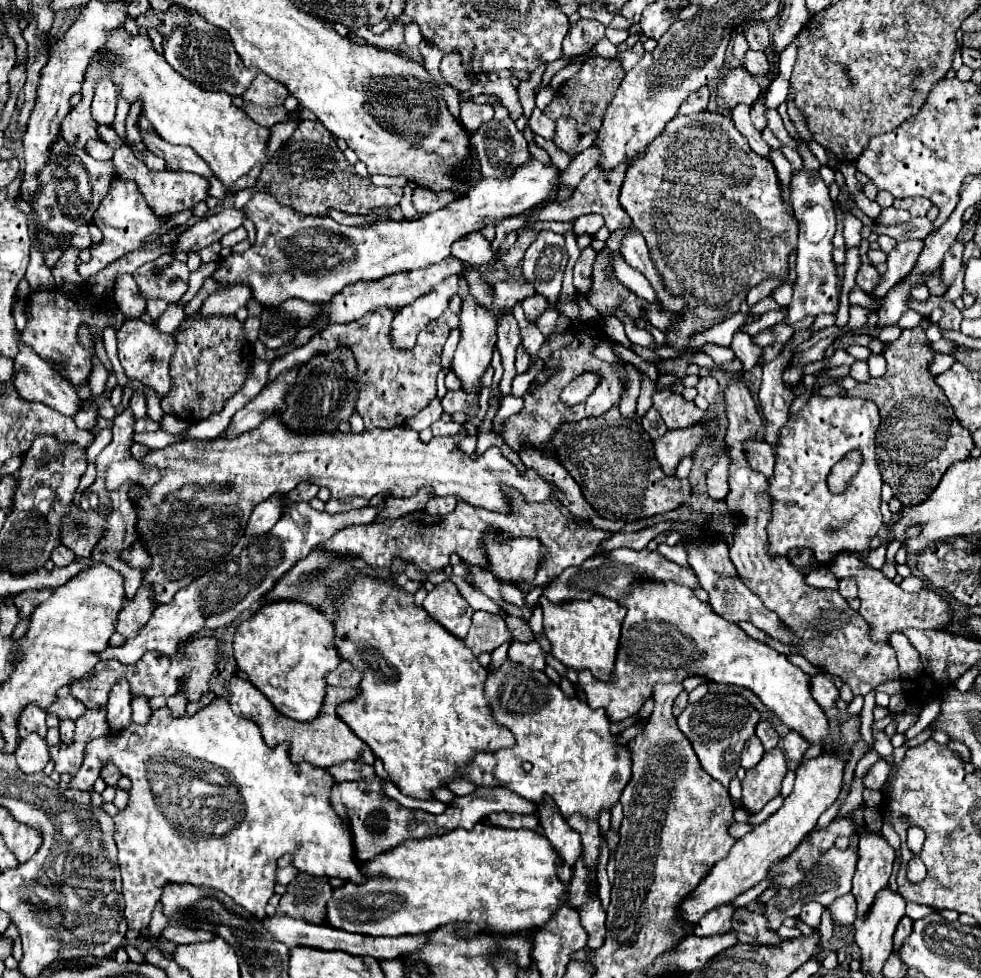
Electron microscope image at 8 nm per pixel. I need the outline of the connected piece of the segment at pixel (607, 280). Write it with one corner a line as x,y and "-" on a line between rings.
630,229
612,233
606,242
606,248
598,252
598,257
594,261
594,277
592,277
588,301
600,311
602,317
612,315
612,309
622,309
632,321
644,319
648,323
646,311
664,311
664,313
670,313
670,311
662,307
660,299
656,299
654,303
648,303
646,299
640,299
636,293
632,293
628,287
624,287
618,281
610,262
609,252
619,253
624,231
630,231

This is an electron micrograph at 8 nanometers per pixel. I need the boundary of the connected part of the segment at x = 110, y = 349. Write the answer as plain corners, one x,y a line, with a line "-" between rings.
112,326
107,327
104,330
102,337
107,356
109,357
113,369
116,373
117,384
123,387
127,387
128,377
123,374
124,370
122,369
121,363
118,359
116,330

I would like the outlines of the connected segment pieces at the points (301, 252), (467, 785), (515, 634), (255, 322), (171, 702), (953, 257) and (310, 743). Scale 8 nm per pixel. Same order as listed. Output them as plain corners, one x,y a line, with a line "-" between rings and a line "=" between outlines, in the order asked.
530,155
530,159
516,167
508,177
480,179
468,189
466,197
452,201
452,205
446,205
440,211
428,213
418,221
378,221
366,227
346,227
332,217
304,215
292,207
280,205
268,193
258,193
244,207
248,219
256,225
254,245
244,253
224,257
222,267
218,267
210,279
218,283
218,289
228,289
240,283
248,285
252,289
252,299
264,307
276,307
290,297
322,303
348,283
378,281
400,271
440,263
450,255
452,241
464,237
464,233
480,231
484,223
520,215
542,203
544,197
550,197
556,191
558,177
560,171
554,163
542,163
=
460,779
460,781
452,781
452,785
448,785
450,787
450,791
452,793
456,793
456,795
468,795
468,793
472,793
474,789
476,789
476,785
472,783
472,781
464,781
464,779
=
508,617
508,619
506,619
506,625
508,625
510,633
512,633
512,639
516,639
516,641
532,641
532,639
534,639
530,627
528,627
522,619
518,619
518,617
=
249,316
244,322
244,332
248,343
253,344
258,339
259,329
259,317
=
184,695
168,697
168,703
166,705
168,705
172,717
182,717
184,715
184,709
186,709
186,697
=
956,241
956,245
952,245
952,249
948,249
948,257
944,259
944,265
942,265
942,269
940,269
940,281
942,281
946,287
950,287
950,283
954,281
956,273
958,273
960,267
962,267
962,261
958,261
958,257
962,257
962,255
958,255
958,253
962,253
962,251
964,251
964,245
958,243
958,241
=
234,677
228,683
230,689
230,705
232,709
236,709
236,713
244,715
244,717
252,717
256,721
256,725
262,731
262,737
268,745
278,745
288,741
290,743
290,757
294,763
312,763
316,767
332,767
332,765
340,765
348,759
352,761
362,761
362,763
374,763
376,755
372,753
372,749
344,723
340,721
340,717
336,715
336,707
342,705
344,701
350,701
350,697
354,699
360,693
360,687
328,687
326,689
326,701
324,701
324,713
310,723
302,723
290,717
280,715
274,705
266,699
266,695
262,691
258,691
250,681
242,679
242,677

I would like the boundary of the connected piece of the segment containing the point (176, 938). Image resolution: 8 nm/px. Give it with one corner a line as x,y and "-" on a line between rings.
168,925
164,931
162,931
162,937
176,943
176,945
182,945
182,943
200,943
200,941
212,941
216,939
218,935
212,933
212,931
204,931
204,929
194,929
194,927
174,927
174,925

